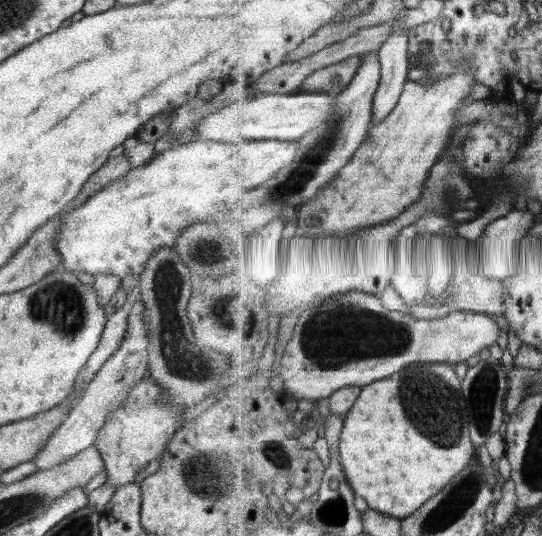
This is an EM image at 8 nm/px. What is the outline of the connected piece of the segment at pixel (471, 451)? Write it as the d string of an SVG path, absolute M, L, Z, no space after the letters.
M417 362L393 379L364 386L357 405L346 415L347 429L341 443L341 460L357 493L369 499L370 508L383 514L403 520L417 514L479 457L467 411L473 415L464 392L464 379L450 362Z

